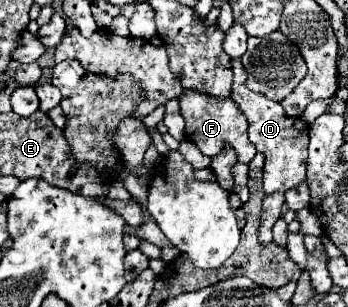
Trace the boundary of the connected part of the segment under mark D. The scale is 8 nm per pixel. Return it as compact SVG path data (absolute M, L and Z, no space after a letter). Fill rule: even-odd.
M240 59L232 61L234 83L230 99L238 105L242 115L248 121L248 137L256 145L260 153L266 157L264 165L264 191L270 193L286 193L288 189L298 187L306 181L306 159L308 159L308 125L302 117L288 117L280 103L266 99L246 87L246 73Z

